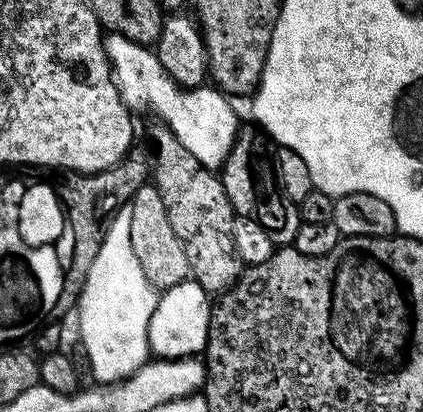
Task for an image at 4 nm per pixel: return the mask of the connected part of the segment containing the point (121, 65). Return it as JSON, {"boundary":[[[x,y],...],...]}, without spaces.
{"boundary":[[[109,33],[105,37],[104,50],[125,106],[134,112],[148,106],[171,128],[179,143],[185,145],[199,163],[208,169],[221,169],[240,132],[238,116],[227,95],[208,84],[190,89],[181,86],[165,72],[153,49],[138,45],[120,34]]]}

